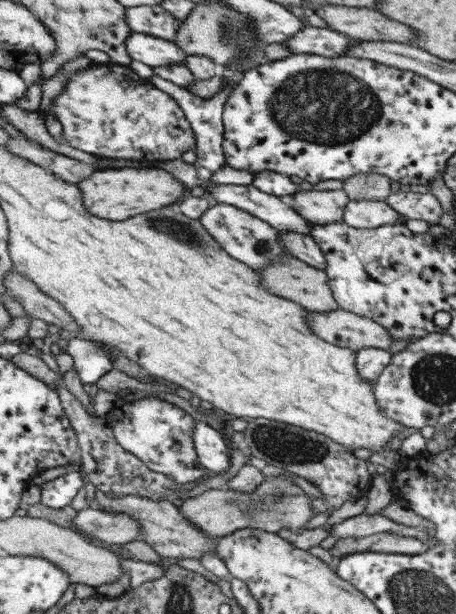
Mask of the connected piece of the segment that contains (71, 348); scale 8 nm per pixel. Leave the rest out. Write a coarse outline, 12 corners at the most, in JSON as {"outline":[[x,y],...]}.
{"outline":[[70,337],[67,351],[81,383],[113,368],[111,347]]}

